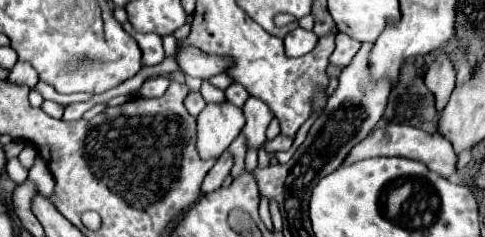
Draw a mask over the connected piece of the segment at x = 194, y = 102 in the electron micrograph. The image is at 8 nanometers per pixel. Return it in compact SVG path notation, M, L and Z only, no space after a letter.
M191 91L191 93L187 95L187 99L185 99L185 107L187 107L187 111L189 111L193 117L197 117L197 115L205 109L205 105L207 105L207 103L205 103L205 99L201 97L201 93L193 93L193 91Z

